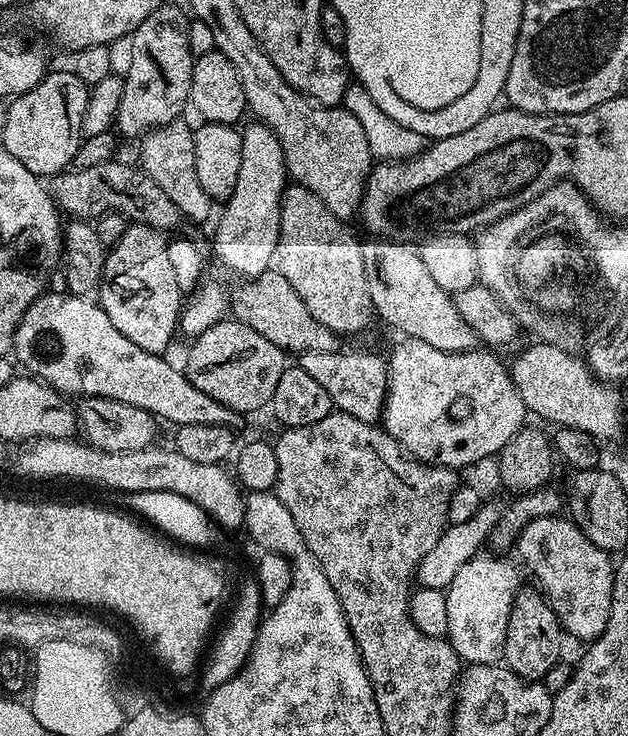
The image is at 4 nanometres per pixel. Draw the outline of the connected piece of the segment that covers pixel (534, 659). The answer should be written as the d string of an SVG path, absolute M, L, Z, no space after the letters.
M521 587L517 593L515 601L510 610L510 622L506 626L506 638L504 639L503 663L511 672L516 672L522 679L533 682L543 681L544 675L550 670L554 670L554 666L561 663L564 652L564 640L566 641L566 633L560 626L560 620L554 614L554 610L549 606L548 601L544 599L544 593L535 587Z

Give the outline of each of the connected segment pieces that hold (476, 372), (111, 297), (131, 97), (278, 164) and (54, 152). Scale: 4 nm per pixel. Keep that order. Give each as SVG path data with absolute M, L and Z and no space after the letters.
M404 338L399 341L401 344L397 346L396 349L393 350L392 356L389 355L387 357L388 361L388 391L384 398L384 411L382 413L382 427L384 431L388 432L400 442L400 445L403 446L404 451L408 453L409 456L414 456L418 460L424 461L425 464L435 464L441 468L455 468L457 470L463 470L463 468L468 468L471 464L476 464L479 460L484 460L487 456L495 457L503 448L506 446L506 442L510 442L510 438L514 438L514 434L518 434L520 429L525 427L526 420L524 420L524 416L526 417L526 409L524 407L524 402L522 400L522 394L518 392L514 382L512 381L512 373L510 371L509 365L507 363L503 364L502 361L499 360L498 357L495 356L495 351L492 350L484 350L488 352L480 352L481 350L473 350L471 352L447 352L446 350L438 350L435 346L430 346L430 342L422 342L421 340L414 340L411 338Z
M129 223L118 242L107 249L98 293L98 303L106 318L110 318L134 346L157 354L167 353L172 335L177 335L182 311L182 293L174 279L168 242L169 237L157 228Z
M166 2L132 31L132 61L128 64L128 73L122 76L124 93L114 125L121 137L140 138L163 124L177 123L181 119L180 111L189 107L194 57L188 41L189 17L185 9L180 8Z
M252 122L242 132L242 167L234 194L223 205L224 213L216 224L212 248L216 256L232 272L251 278L269 271L276 259L279 245L280 200L289 183L288 167L284 165L282 146L265 124Z
M71 70L49 71L44 79L38 82L38 86L34 86L29 92L15 97L8 104L6 128L2 133L3 151L14 154L14 158L18 158L18 162L22 162L22 166L26 166L26 170L30 170L35 176L41 178L51 178L57 176L59 172L65 171L75 161L80 149L82 110L86 110L88 90L89 85L82 83Z

